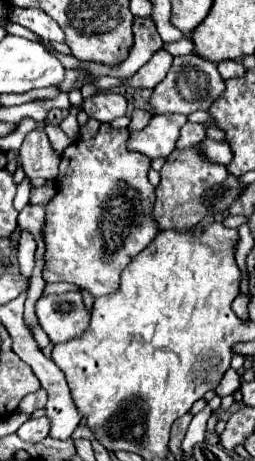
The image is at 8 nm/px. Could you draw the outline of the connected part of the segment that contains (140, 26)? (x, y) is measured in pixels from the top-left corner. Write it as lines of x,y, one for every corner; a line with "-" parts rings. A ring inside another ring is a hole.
140,17
134,19
134,49
128,55
130,59
120,69
108,69
106,65
98,65
98,63
82,63
74,55
58,53
49,42
45,43
40,37
39,40
42,45
48,46
47,49
55,57
62,61
62,65
66,69
82,69
82,71
88,71
90,75
114,75
114,77
132,77
152,57
152,53
156,53
164,45
158,31
156,31
154,21
140,19

